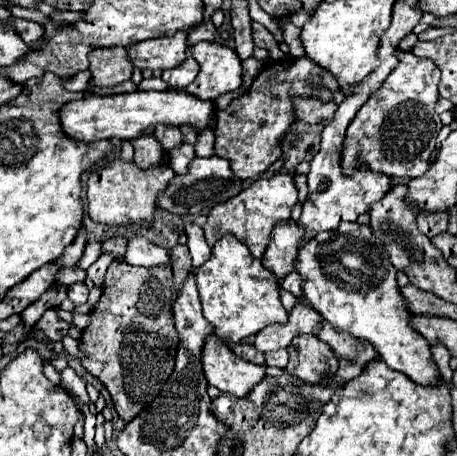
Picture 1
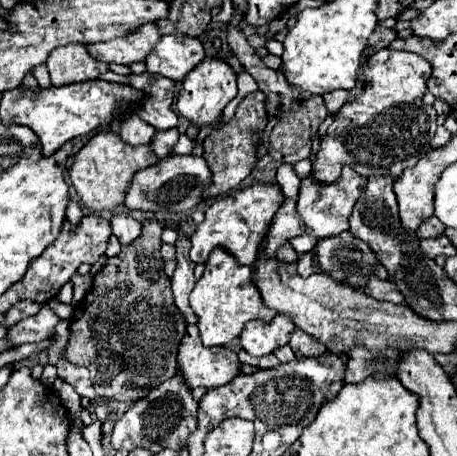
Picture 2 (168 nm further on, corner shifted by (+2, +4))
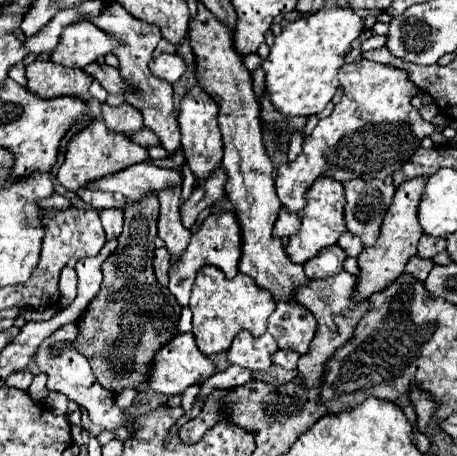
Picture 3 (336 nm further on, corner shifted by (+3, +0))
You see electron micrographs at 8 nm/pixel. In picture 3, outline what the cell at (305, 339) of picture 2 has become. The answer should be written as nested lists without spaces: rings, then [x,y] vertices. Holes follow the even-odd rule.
[[[292,300],[288,304],[276,304],[276,310],[268,318],[268,332],[278,340],[278,346],[282,350],[296,350],[300,354],[308,354],[316,330],[318,324],[312,312]]]

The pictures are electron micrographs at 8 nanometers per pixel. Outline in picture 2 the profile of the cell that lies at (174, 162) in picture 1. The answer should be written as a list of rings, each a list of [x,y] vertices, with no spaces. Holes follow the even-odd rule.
[[[169,128],[169,130],[157,130],[157,132],[153,134],[151,148],[153,148],[153,152],[155,152],[159,158],[169,156],[169,154],[171,154],[173,144],[177,142],[177,138],[179,138],[177,128]]]

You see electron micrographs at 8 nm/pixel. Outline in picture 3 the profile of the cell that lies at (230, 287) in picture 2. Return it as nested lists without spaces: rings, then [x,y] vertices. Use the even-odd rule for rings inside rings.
[[[204,266],[198,270],[192,288],[190,310],[194,314],[192,332],[196,336],[196,344],[200,352],[210,356],[228,350],[240,330],[250,330],[252,336],[262,336],[266,332],[266,320],[274,312],[274,300],[268,292],[256,288],[256,284],[252,284],[252,280],[244,274],[236,274],[234,280],[226,280],[220,268]]]

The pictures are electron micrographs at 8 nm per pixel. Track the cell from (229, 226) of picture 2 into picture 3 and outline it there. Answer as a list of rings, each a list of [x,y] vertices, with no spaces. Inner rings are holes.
[[[218,210],[212,212],[198,228],[196,234],[192,234],[192,240],[188,244],[188,248],[184,250],[184,256],[180,258],[180,264],[170,266],[170,284],[168,290],[176,296],[176,300],[180,302],[180,306],[186,306],[190,300],[190,290],[192,284],[196,280],[196,272],[206,266],[212,264],[216,268],[220,268],[228,278],[234,278],[238,274],[238,260],[242,256],[242,228],[238,224],[236,212],[234,210]]]

